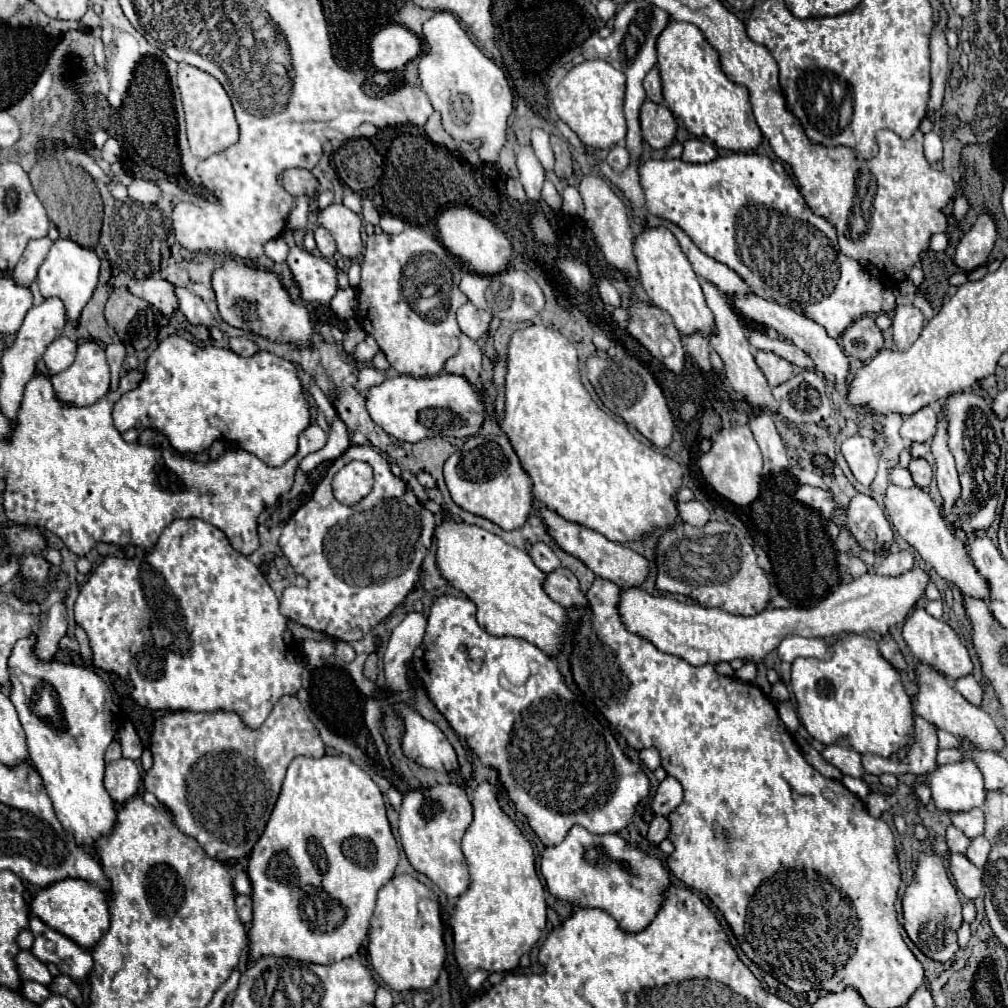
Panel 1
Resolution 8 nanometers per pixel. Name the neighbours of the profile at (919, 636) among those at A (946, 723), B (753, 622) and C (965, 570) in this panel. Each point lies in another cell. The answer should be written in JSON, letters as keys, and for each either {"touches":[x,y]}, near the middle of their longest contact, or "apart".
{"A":{"touches":[935,669]},"B":{"touches":[908,614]},"C":"apart"}

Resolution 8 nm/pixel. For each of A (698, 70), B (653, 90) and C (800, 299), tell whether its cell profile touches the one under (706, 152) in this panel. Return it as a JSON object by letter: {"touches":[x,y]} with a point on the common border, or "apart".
{"A":{"touches":[706,140]},"B":"apart","C":{"touches":[698,163]}}

